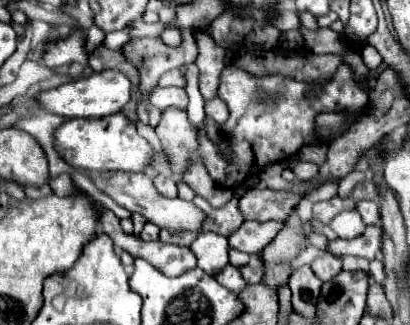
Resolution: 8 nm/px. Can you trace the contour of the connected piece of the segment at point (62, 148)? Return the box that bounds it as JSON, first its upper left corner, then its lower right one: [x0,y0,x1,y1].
[54,114,152,172]

